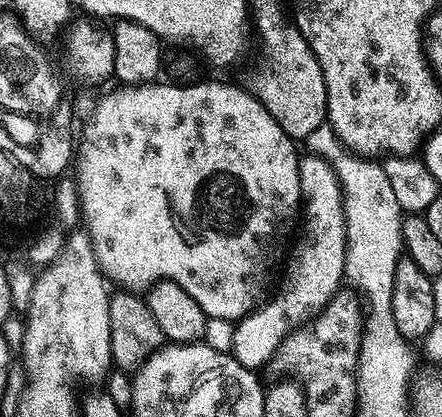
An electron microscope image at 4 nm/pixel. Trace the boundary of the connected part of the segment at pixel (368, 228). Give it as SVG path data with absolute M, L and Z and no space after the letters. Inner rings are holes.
M327 122L315 128L305 139L305 144L312 149L310 151L316 157L324 157L331 164L342 188L346 234L355 244L351 256L345 256L345 266L351 266L351 270L345 270L346 281L351 282L359 294L369 290L369 294L379 296L379 292L392 290L395 268L403 250L401 245L403 211L395 192L392 191L384 167L375 160L349 151L338 140L337 134ZM367 240L369 244L375 244L375 250L373 246L369 246L371 248L369 256L365 256L361 250L361 244Z

